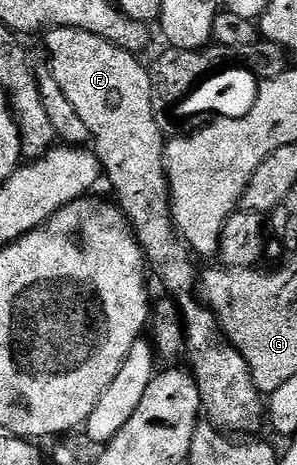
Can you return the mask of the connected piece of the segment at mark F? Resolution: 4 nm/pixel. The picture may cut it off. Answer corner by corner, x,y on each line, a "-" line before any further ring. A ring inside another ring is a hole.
53,28
46,33
47,36
47,56
49,61
49,67
53,78
57,78
57,86
61,86
61,90
65,90
65,98
69,98
69,103
73,105
73,110
77,110
77,115
81,118
81,122
85,122
85,126
89,126
89,134
93,141
93,151
99,158
99,162
102,171
105,173
105,180
108,180
113,187
119,191
120,200
117,201
118,207
121,209
124,217
129,221
130,227
133,229
136,240
139,241
139,247
143,249
143,254
146,263
155,271
157,279
163,283
163,288
168,297
174,298
181,305
181,323
183,325
183,339
185,341
185,358
191,362
189,365
189,371
195,378
195,385
199,388
199,397
203,399
202,411
205,413
206,423
212,424
216,430
230,434
235,438
251,438
254,432
259,432
265,428
265,400
261,393
257,390
255,383
253,382
253,376
249,370
249,366
241,354
236,350
227,337
224,336
222,328
219,327
219,321
215,318
215,313
210,308
204,306
198,299
191,300
191,295
196,295
197,292
197,272
195,276
195,264
192,253
189,251
186,244
183,243
178,230
175,229
175,219
171,216
171,193
167,187
167,158
165,155
165,135
159,129
157,119
157,113
154,108
153,100
151,98
150,90
150,74
148,69
143,66
139,60
140,57
133,52
126,52
121,50
117,46
110,44
105,38
101,38
97,34
89,34
88,32
82,32
76,28

